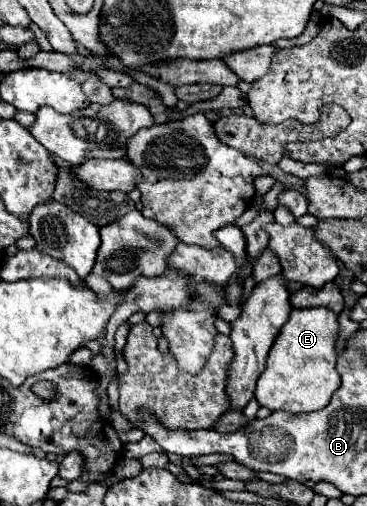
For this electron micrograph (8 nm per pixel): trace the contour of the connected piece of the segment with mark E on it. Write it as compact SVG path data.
M327 307L291 311L289 321L281 327L269 351L265 371L255 389L255 399L261 407L267 407L269 411L281 409L289 413L311 413L329 403L341 383L335 369L335 341L339 337L337 317L339 315Z

